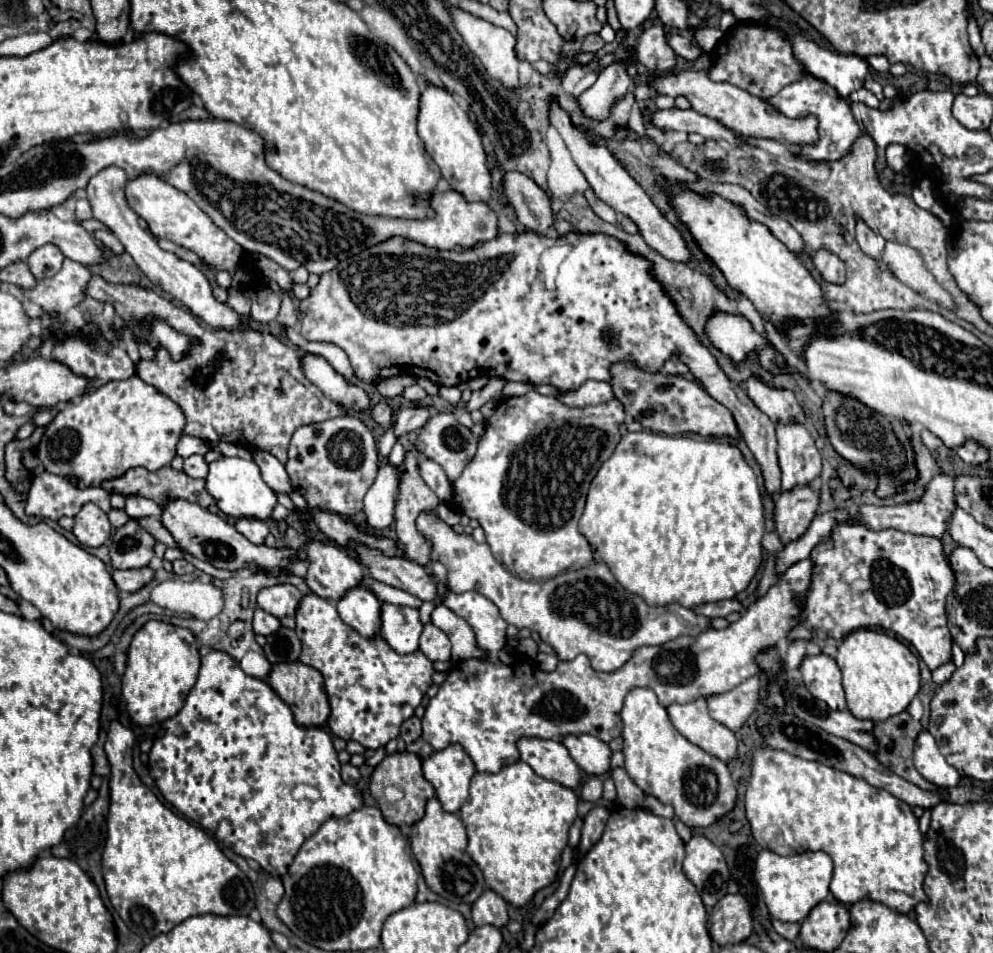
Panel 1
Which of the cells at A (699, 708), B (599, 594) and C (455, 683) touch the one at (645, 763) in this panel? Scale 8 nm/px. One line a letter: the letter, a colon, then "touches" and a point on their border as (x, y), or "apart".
A: touches (694, 743)
B: apart
C: touches (626, 696)

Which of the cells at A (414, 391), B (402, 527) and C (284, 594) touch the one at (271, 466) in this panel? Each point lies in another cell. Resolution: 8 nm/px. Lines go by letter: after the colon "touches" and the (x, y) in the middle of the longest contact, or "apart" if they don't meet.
A: apart
B: apart
C: apart

